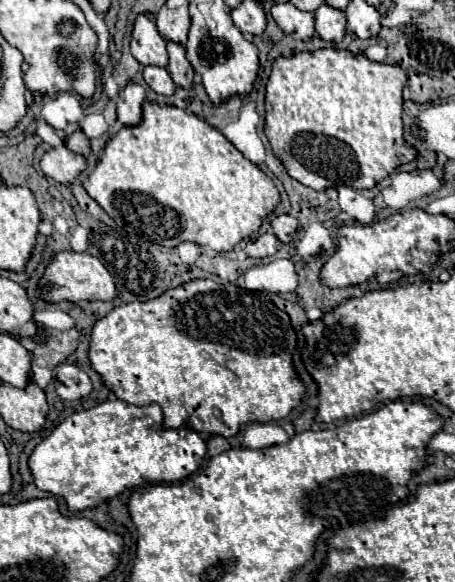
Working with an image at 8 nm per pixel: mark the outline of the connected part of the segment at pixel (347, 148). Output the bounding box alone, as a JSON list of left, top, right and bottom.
[264,48,416,190]

